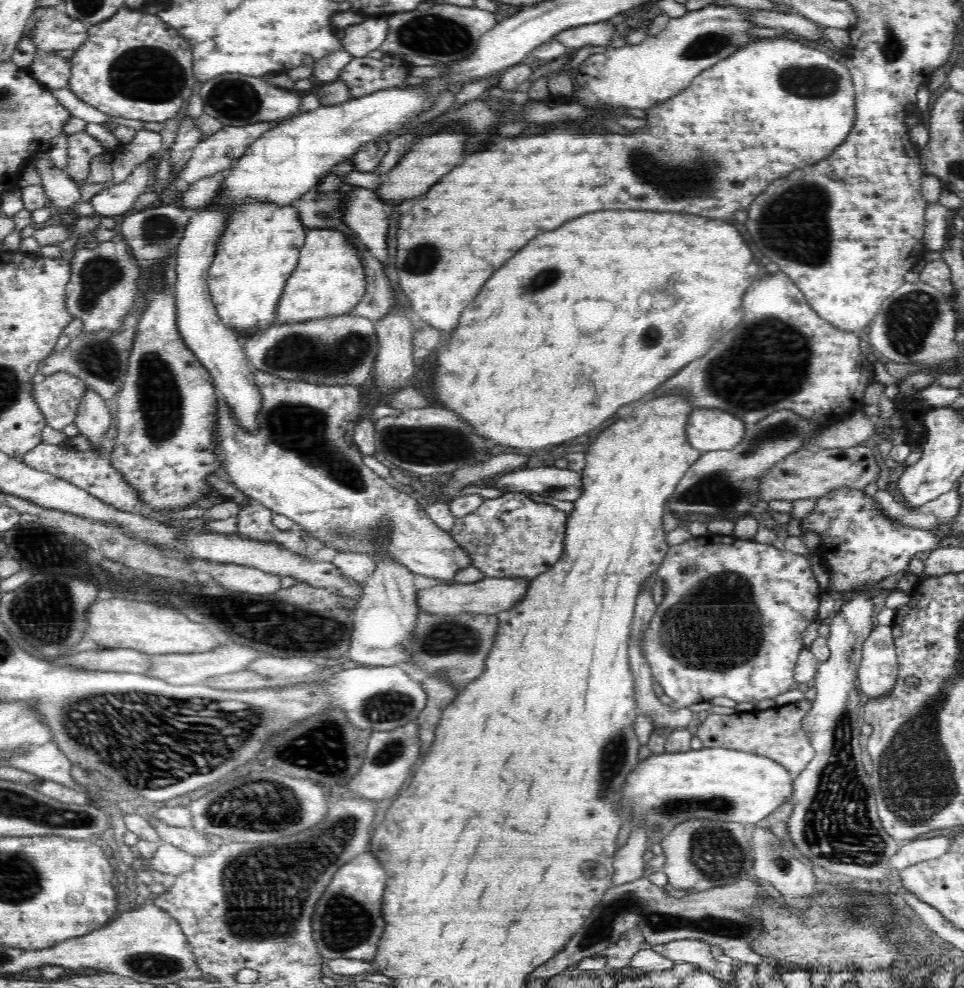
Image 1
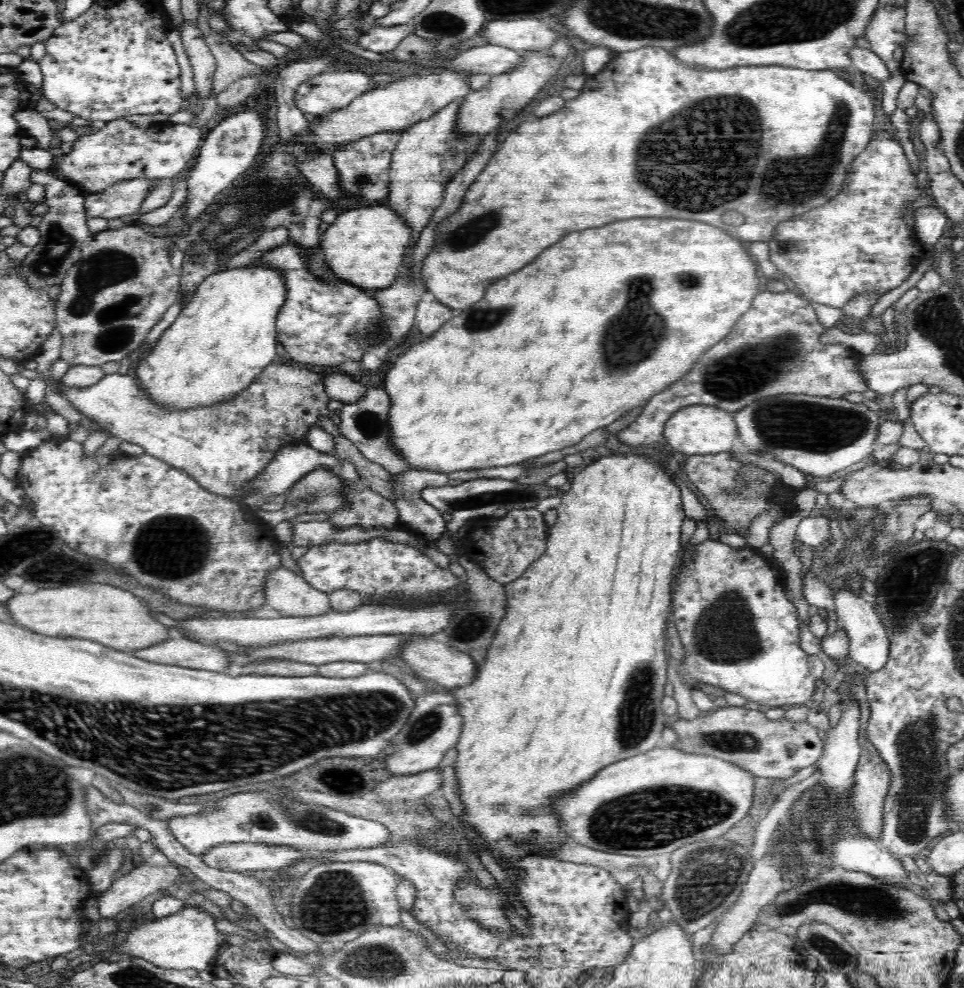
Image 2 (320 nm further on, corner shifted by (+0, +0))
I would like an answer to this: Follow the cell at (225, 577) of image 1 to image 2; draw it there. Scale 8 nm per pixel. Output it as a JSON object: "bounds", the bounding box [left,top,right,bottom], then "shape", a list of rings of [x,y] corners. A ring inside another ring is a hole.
{"bounds":[264,566,331,616],"shape":[[[283,566],[270,570],[266,576],[266,582],[264,582],[264,591],[266,591],[265,606],[274,608],[284,616],[314,616],[326,614],[331,610],[328,594],[310,586],[310,583],[306,582],[302,575],[298,575]]]}

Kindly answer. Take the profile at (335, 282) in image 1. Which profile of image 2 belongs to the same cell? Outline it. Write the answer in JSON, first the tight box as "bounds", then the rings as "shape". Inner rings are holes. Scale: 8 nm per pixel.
{"bounds":[320,204,410,289],"shape":[[[386,204],[342,209],[337,219],[321,236],[320,250],[328,267],[336,277],[363,289],[385,289],[400,276],[406,250],[410,248],[410,225]]]}

